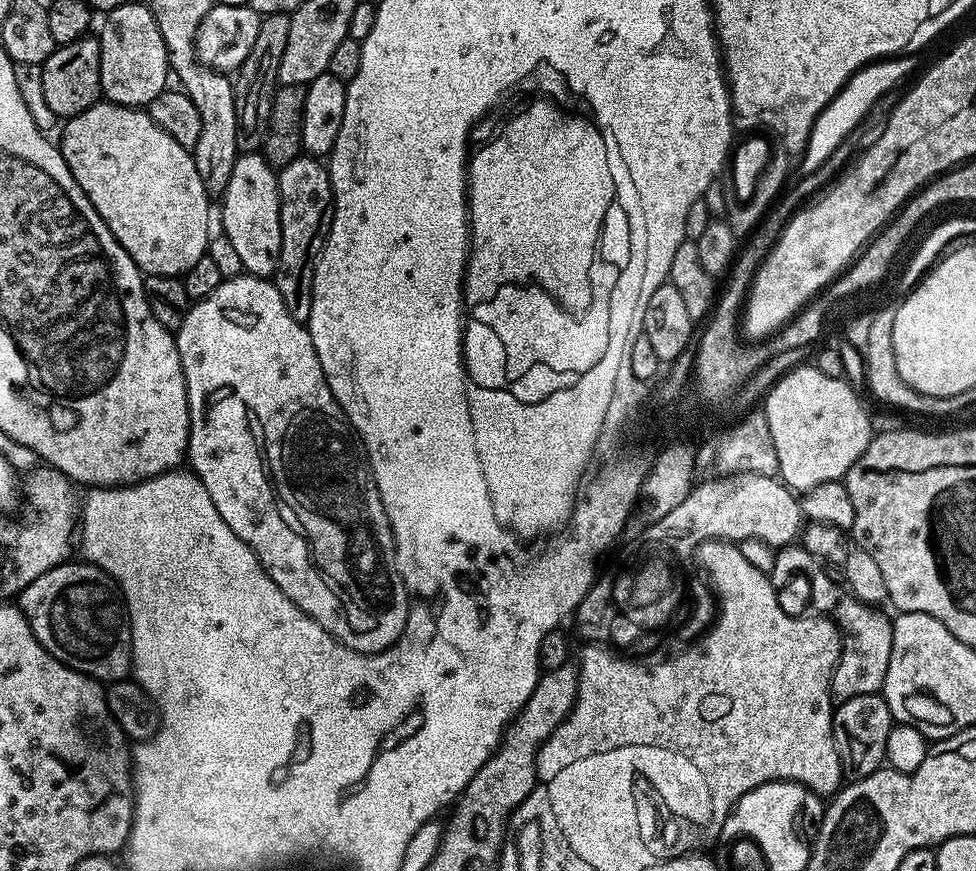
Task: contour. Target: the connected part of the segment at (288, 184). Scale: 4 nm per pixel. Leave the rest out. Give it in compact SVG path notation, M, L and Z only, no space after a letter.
M301 154L297 160L279 169L278 179L282 250L274 283L282 294L282 302L286 302L286 310L290 310L290 318L306 322L310 318L316 259L332 225L332 183L327 167L307 154Z

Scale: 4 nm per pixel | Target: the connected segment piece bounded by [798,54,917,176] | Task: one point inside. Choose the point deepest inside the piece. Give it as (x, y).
(869, 84)

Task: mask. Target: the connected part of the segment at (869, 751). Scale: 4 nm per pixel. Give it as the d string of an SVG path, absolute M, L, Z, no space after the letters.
M862 694L858 698L842 700L835 705L832 729L845 777L861 780L882 767L885 763L886 738L890 738L893 723L892 711L880 694Z

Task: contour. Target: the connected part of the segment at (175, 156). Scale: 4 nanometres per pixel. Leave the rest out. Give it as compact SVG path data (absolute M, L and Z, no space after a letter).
M97 102L76 116L67 117L64 133L58 139L58 147L70 174L82 186L86 198L98 210L102 222L114 234L114 238L130 254L130 258L141 273L149 276L179 276L206 255L210 231L208 232L208 203L210 197L198 174L196 157L182 147L158 122L148 116L147 111L127 108L121 104Z

